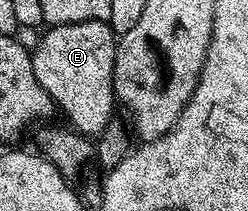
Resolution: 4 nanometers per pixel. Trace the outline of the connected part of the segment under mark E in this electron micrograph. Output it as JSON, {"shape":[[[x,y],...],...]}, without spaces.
{"shape":[[[91,20],[73,24],[57,24],[43,33],[44,37],[31,49],[34,78],[50,94],[53,105],[64,111],[64,116],[75,131],[95,137],[114,118],[112,104],[117,103],[112,89],[117,33],[107,22]]]}

